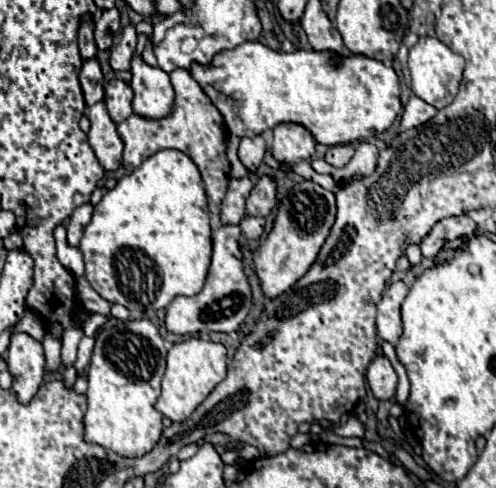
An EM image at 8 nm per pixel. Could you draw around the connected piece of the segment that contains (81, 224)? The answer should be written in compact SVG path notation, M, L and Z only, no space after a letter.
M81 205L77 207L77 211L73 211L73 215L69 217L69 225L67 225L67 243L71 247L77 247L81 241L81 235L85 231L85 227L89 225L93 207L91 205Z

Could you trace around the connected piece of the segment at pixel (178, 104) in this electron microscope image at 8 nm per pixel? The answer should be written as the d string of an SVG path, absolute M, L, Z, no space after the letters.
M175 69L171 71L171 83L175 89L175 109L169 117L165 119L145 119L139 115L131 115L129 119L121 121L117 125L117 133L125 145L123 149L123 167L127 171L137 169L147 157L161 149L179 149L185 155L193 159L193 163L199 167L203 183L205 183L205 193L209 199L209 211L211 211L211 221L219 221L219 209L223 195L229 185L229 173L231 165L227 161L227 129L223 123L223 115L217 111L217 107L211 103L211 99L203 93L199 83L189 75L185 69Z

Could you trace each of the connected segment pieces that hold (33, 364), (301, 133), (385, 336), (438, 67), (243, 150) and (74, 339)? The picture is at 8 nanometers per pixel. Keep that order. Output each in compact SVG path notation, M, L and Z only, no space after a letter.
M15 331L7 349L7 365L13 375L13 391L17 393L17 399L21 399L21 403L29 403L37 393L37 387L43 383L43 345L31 335Z
M279 123L275 129L275 139L271 145L271 153L277 161L287 165L297 161L309 161L315 153L315 139L311 131L297 123Z
M393 281L383 299L377 303L377 335L383 341L395 345L401 337L401 303L407 295L407 285L403 281Z
M419 37L419 41L409 49L411 89L417 97L421 97L425 103L437 109L447 107L457 95L457 89L463 77L463 67L465 67L465 59L461 59L461 55L453 53L447 45L443 45L435 37Z
M261 135L241 139L241 143L239 143L239 159L247 169L257 171L259 163L263 161L263 155L265 155L265 141L263 141Z
M69 327L63 331L63 349L61 349L61 359L63 365L73 365L75 355L77 355L77 345L83 337L83 331L79 327Z

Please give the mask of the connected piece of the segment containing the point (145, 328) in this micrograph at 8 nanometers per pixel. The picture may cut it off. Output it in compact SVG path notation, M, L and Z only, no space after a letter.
M149 319L121 321L121 325L103 329L95 337L87 373L87 411L83 417L87 443L101 445L123 457L143 457L157 445L163 431L163 415L153 405L161 395L165 355L163 339Z

